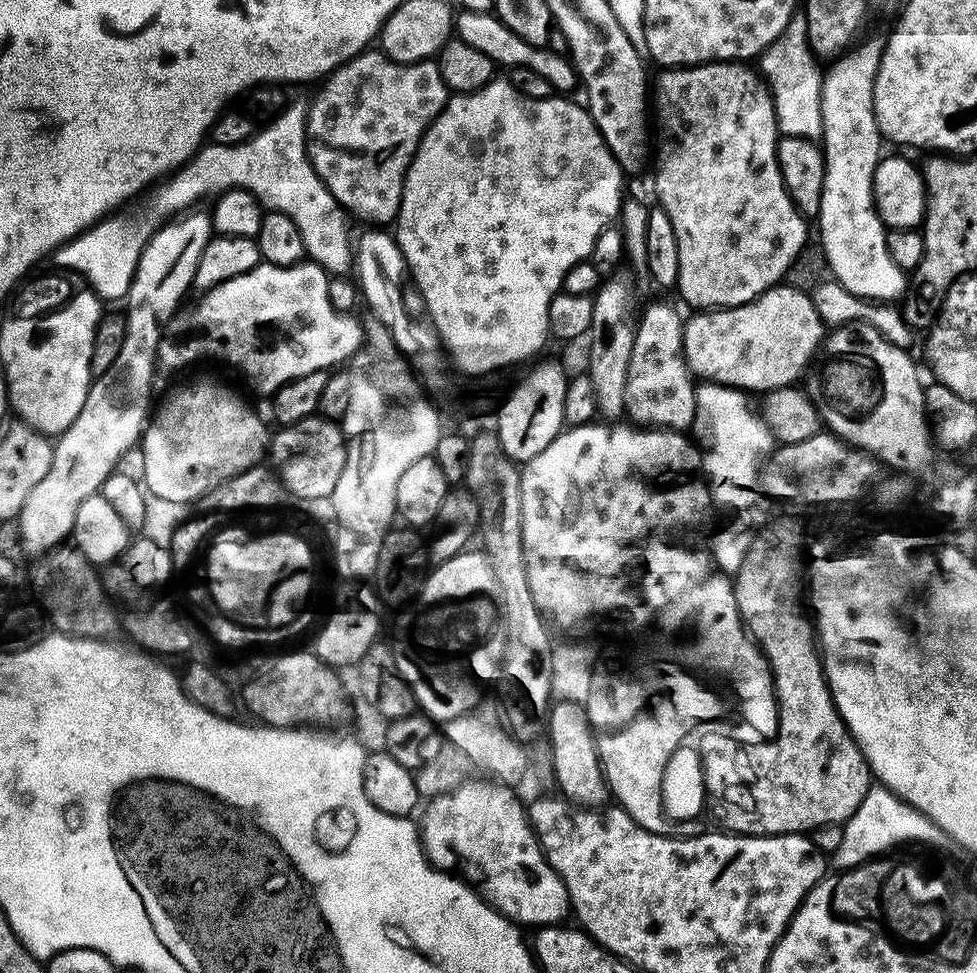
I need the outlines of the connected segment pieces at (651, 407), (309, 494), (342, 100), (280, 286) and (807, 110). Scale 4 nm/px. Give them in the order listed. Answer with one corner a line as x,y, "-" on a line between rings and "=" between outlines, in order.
652,304
644,313
639,313
638,323
634,328
636,337
632,343
630,354
630,370
626,378
626,398
624,406
626,416
633,425
665,430
684,430
696,416
697,381
688,367
688,359
684,356
684,320
676,313
672,304
=
313,414
300,424
284,426
279,429
280,433
273,435
270,440
271,467
280,478
281,484
289,493
292,492
300,500
320,500
331,497
334,486
338,486
338,478
344,469
348,446
343,427
336,422
326,422
324,417
=
365,50
359,56
352,57
352,59
341,64
339,68
334,69
320,86
320,93
317,94
316,101
313,102
312,108
310,104
306,112
306,147
308,161
311,162
312,169
328,187
328,192
334,197
337,204
351,213
353,217
356,215
360,220
369,220
372,223
369,225
372,226
391,225
395,221
396,215
400,213
400,203
404,193
404,176
408,173
408,167
412,164
412,160
416,157
416,148
420,144
420,139
424,137
424,131
440,115
440,111
443,110
450,99
450,90
444,85
439,65
432,60
421,60
419,64
399,64
379,50
=
262,262
257,268
250,270
246,274
238,274
238,278
230,278
218,286
207,289
207,291
201,295
204,297
202,297
193,308
188,308
186,310
184,308
183,311
179,313
178,321
180,320
180,325
177,326
176,332
180,336
184,336
188,332
188,336
182,337
181,340
168,340
168,338
161,339
158,353
159,367
161,369
162,367
184,368
187,364
192,364
195,360
202,359
203,356
217,356
218,359
225,360
228,364
236,364
237,370
248,379
249,386
257,388
265,398
268,398
275,394
279,388
286,386
292,380
302,378
306,374
314,374
315,372
335,369
337,366
343,365
340,364
343,360
350,359
349,361
351,361
353,357
363,349
366,343
364,339
365,325
363,323
359,324
354,318
355,315
339,312
333,307
330,298
328,297
329,279
329,273
325,272
324,269
315,262
301,262
299,264
290,264
287,266
=
802,14
793,15
786,30
759,57
759,71
766,81
767,91
771,93
772,105
776,111
776,126
784,136
803,136
816,138
822,133
822,68
819,68
817,57
808,44
808,27

